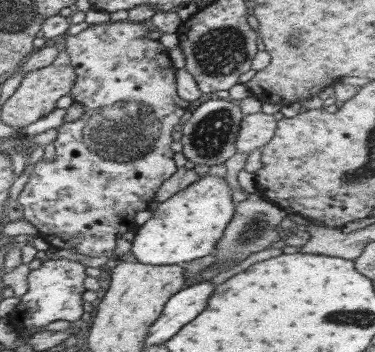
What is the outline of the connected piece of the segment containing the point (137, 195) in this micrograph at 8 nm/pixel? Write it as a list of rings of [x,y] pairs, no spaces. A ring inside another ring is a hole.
[[[128,19],[121,21],[107,21],[98,24],[91,24],[86,29],[76,35],[65,33],[64,50],[69,55],[69,64],[73,67],[75,81],[69,94],[73,102],[82,105],[84,113],[79,118],[73,118],[73,121],[65,121],[57,128],[54,146],[54,156],[51,160],[38,160],[28,176],[27,182],[17,196],[17,202],[23,208],[23,219],[31,223],[38,230],[38,234],[51,247],[58,250],[73,250],[85,256],[101,258],[101,256],[110,255],[115,248],[116,238],[120,238],[127,230],[131,230],[131,221],[136,212],[147,209],[147,205],[152,201],[159,185],[176,171],[173,163],[173,151],[169,147],[175,138],[173,126],[179,122],[179,117],[188,110],[190,102],[177,96],[175,83],[175,69],[167,55],[167,50],[159,43],[159,40],[151,40],[145,36],[147,31],[151,31],[143,23],[132,22]]]

